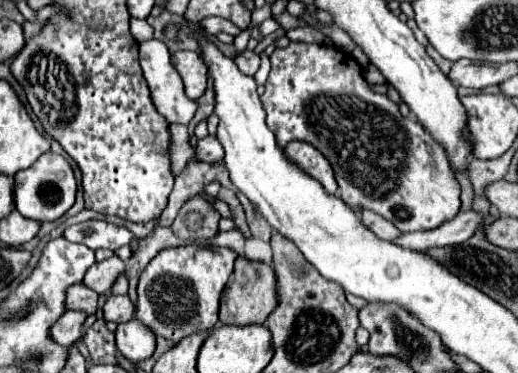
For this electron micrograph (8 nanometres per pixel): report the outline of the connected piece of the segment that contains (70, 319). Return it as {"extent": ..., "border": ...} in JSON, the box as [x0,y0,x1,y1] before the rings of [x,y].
{"extent":[50,311,86,347],"border":[[[66,311],[56,323],[52,323],[50,327],[50,337],[54,337],[54,341],[62,347],[72,345],[78,337],[82,337],[82,323],[84,323],[86,315],[82,311]]]}

